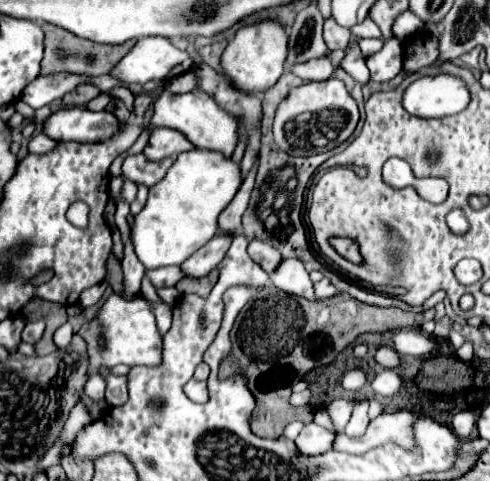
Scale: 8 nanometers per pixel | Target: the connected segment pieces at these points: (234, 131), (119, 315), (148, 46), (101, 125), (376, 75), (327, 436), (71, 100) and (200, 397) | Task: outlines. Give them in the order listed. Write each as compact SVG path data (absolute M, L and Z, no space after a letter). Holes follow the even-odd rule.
M195 88L187 94L173 94L169 90L163 90L155 98L153 106L155 106L155 112L153 112L153 118L151 118L153 126L175 128L175 130L183 132L187 136L187 140L193 142L197 148L221 152L223 156L233 154L233 150L239 142L239 124L231 114L227 114L223 108L219 108L215 104L215 100L209 94L205 94L203 90Z
M113 292L103 308L99 310L97 318L93 322L85 322L79 330L79 334L89 344L89 356L91 356L91 370L89 374L95 374L99 366L113 368L117 364L127 366L159 366L163 360L163 338L155 324L155 314L151 310L151 304L137 296L135 300L127 302L119 293ZM97 340L105 340L105 350L99 348Z
M141 38L135 42L135 46L127 52L127 56L123 56L123 60L119 60L119 64L109 72L109 76L125 82L125 84L147 84L147 82L165 82L171 80L175 76L181 76L185 72L189 72L193 68L193 60L187 52L175 48L167 38Z
M65 108L45 120L45 134L59 142L99 142L109 140L119 120L111 112L91 112L87 108Z
M387 40L381 52L367 58L367 68L371 70L371 80L389 82L403 70L403 42Z
M307 424L295 440L295 444L303 456L323 454L323 452L331 450L333 442L335 442L335 434L317 424Z
M83 84L83 86L79 86L77 90L65 94L65 96L63 96L63 104L65 104L65 106L85 106L85 104L87 104L91 98L95 98L97 94L99 94L99 90L97 90L95 86Z
M194 378L189 380L189 398L193 402L208 402L209 391L207 382L199 382Z

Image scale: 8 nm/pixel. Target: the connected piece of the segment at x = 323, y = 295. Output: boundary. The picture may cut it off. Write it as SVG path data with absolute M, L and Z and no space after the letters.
M323 278L323 280L319 280L319 282L315 282L315 294L319 296L319 300L327 300L329 296L335 296L339 290L327 280L327 278Z

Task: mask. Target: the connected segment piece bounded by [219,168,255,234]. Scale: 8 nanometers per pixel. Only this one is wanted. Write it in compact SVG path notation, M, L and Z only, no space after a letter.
M255 168L249 172L249 176L241 184L239 192L229 202L229 206L219 214L219 232L235 234L241 228L241 216L249 204L249 194L253 190L253 182L255 182Z

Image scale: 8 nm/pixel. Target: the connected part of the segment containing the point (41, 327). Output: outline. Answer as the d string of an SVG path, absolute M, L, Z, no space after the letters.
M37 320L37 322L29 322L25 328L23 328L23 342L29 342L29 344L37 344L41 340L45 332L45 322L43 320Z

